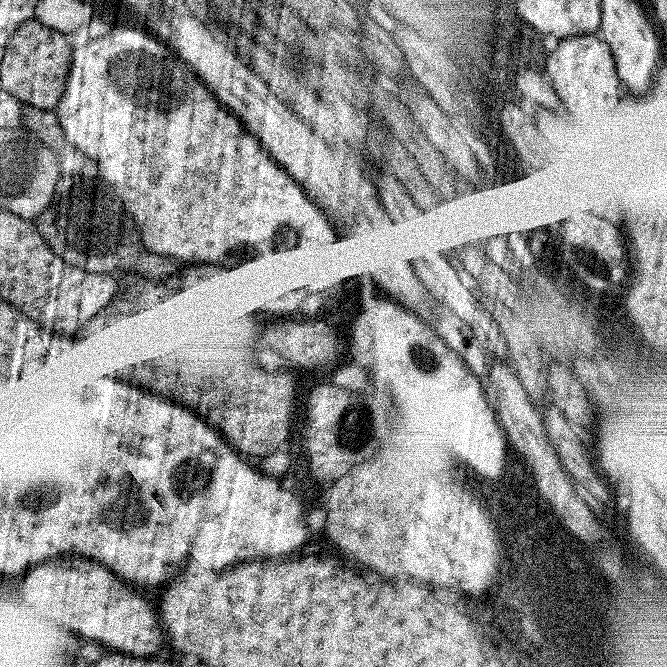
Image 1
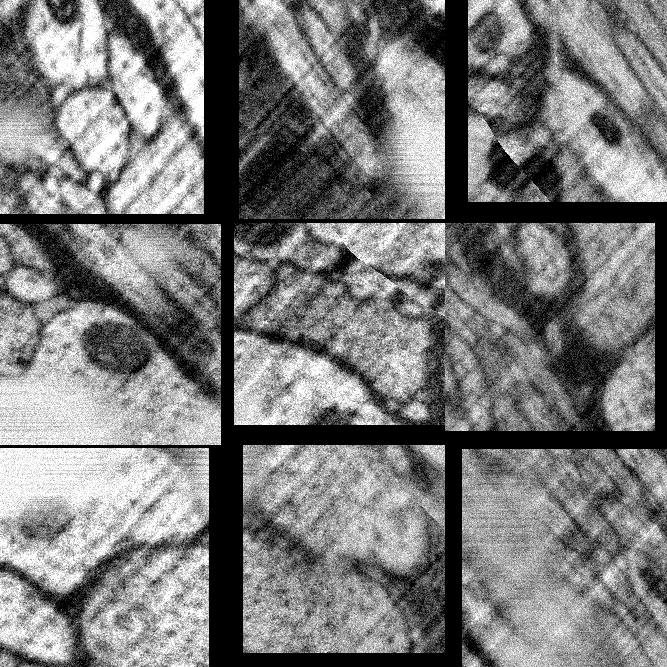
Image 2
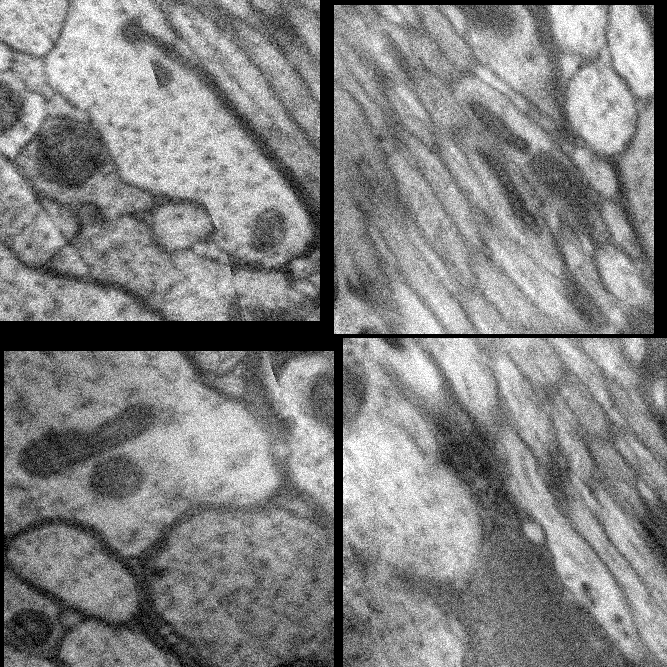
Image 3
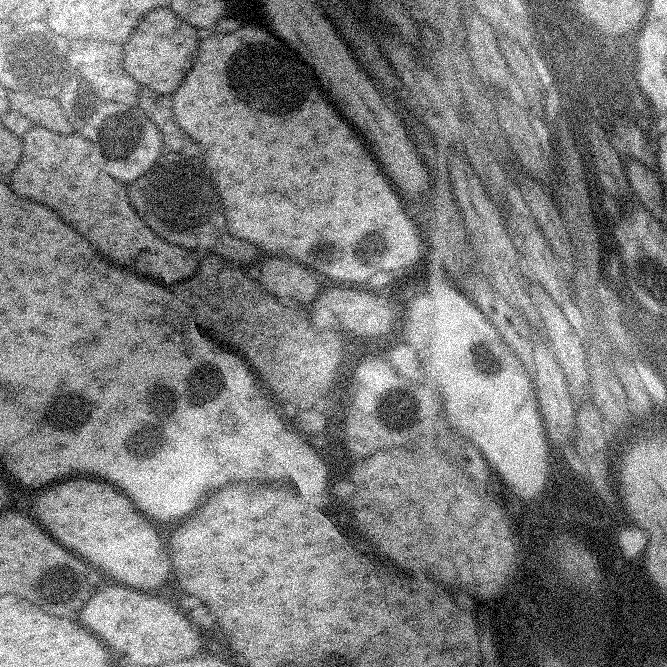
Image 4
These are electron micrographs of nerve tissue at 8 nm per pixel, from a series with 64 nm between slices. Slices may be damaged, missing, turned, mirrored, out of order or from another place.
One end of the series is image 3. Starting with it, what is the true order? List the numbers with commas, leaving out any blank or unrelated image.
3, 2, 1, 4

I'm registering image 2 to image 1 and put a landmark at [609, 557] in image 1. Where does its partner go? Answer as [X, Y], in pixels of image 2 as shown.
[338, 128]

